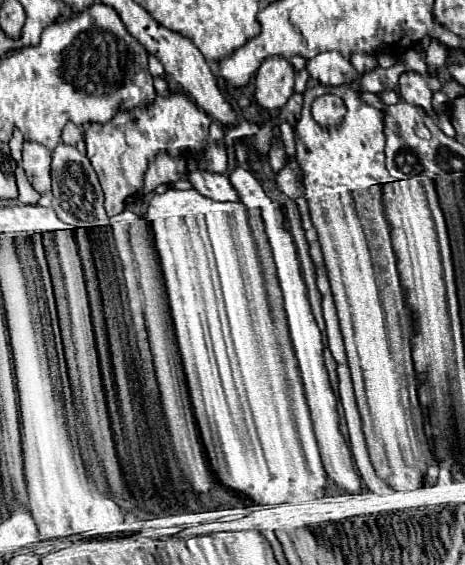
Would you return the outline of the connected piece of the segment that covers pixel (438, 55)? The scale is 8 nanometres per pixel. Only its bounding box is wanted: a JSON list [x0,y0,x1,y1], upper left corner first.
[425,39,447,65]

